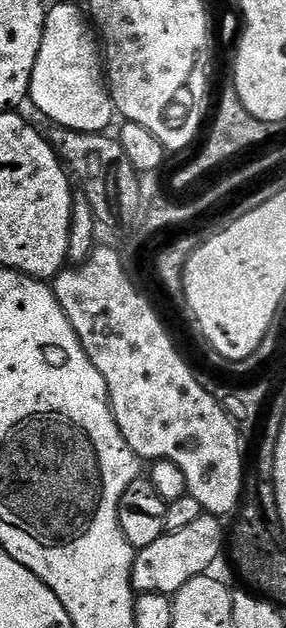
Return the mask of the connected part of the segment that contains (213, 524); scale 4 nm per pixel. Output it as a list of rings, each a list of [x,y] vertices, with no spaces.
[[[199,513],[196,519],[188,521],[184,527],[176,531],[168,530],[160,539],[153,541],[153,545],[145,545],[135,552],[133,569],[131,570],[131,589],[139,595],[166,595],[173,597],[193,577],[206,575],[212,570],[211,566],[222,556],[225,551],[225,527],[222,527],[220,516],[210,513]]]

